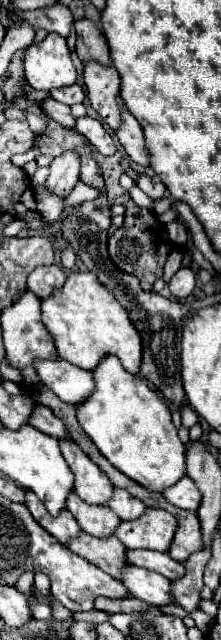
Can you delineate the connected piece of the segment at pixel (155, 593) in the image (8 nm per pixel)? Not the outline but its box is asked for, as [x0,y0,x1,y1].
[122,565,174,607]

